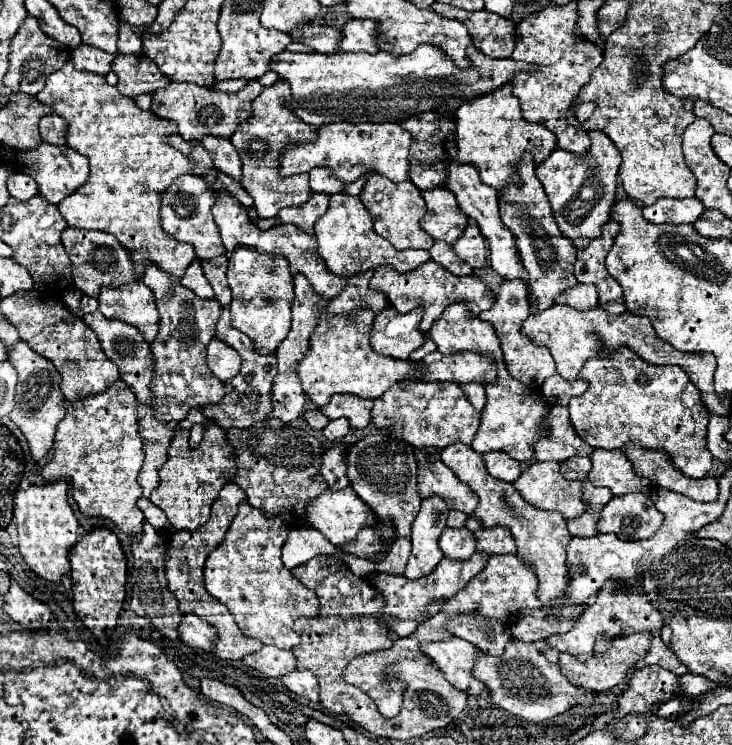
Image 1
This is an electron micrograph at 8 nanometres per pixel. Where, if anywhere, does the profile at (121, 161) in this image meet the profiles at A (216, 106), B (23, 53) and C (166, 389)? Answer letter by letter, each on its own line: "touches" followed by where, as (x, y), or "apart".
A: touches (166, 118)
B: touches (49, 74)
C: touches (159, 267)

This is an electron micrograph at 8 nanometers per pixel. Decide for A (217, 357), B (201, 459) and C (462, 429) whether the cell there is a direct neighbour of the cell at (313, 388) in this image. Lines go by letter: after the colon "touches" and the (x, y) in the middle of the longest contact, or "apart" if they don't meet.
A: apart
B: apart
C: touches (388, 389)

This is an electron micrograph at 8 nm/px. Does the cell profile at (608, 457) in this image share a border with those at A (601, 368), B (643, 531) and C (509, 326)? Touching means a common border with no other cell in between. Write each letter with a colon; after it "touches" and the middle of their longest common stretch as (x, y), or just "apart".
A: touches (608, 449)
B: touches (632, 492)
C: apart

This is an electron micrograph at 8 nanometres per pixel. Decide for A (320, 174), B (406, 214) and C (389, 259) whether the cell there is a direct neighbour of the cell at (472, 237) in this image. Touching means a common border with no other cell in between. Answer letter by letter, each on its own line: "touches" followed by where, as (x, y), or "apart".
A: apart
B: apart
C: apart

